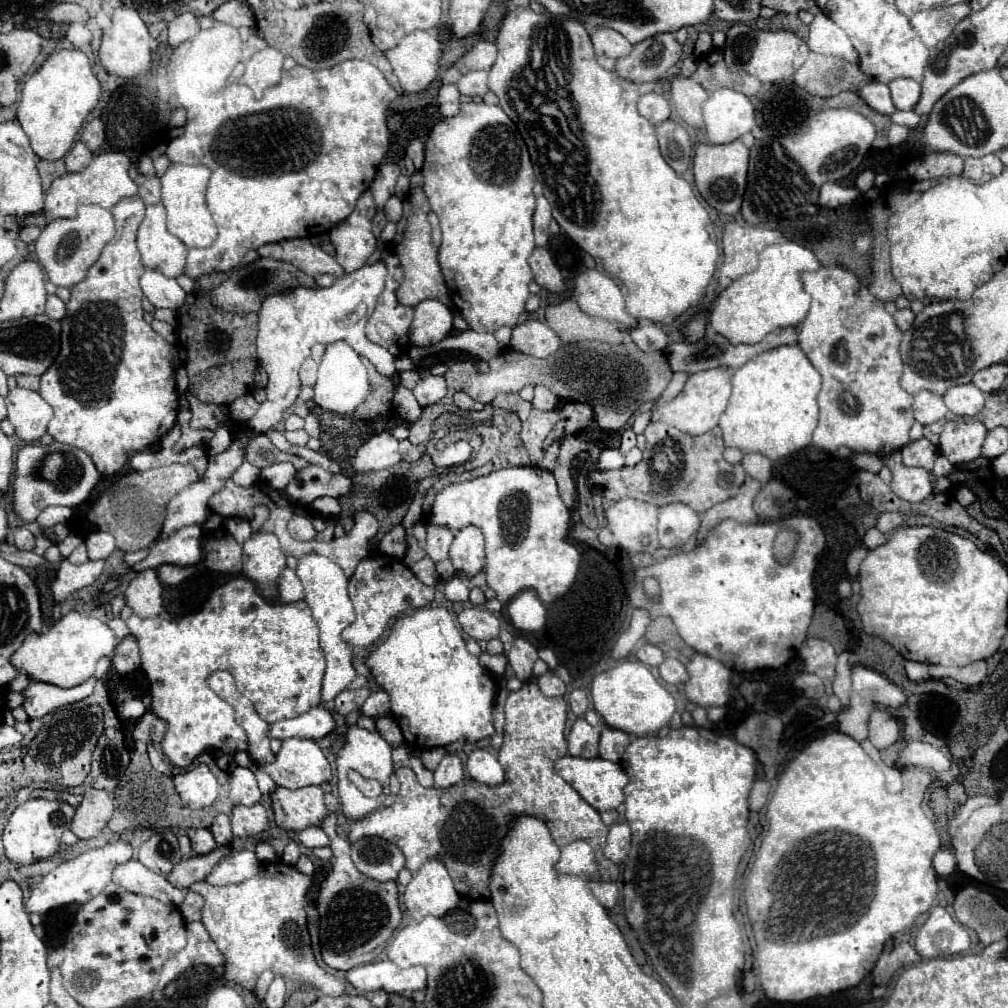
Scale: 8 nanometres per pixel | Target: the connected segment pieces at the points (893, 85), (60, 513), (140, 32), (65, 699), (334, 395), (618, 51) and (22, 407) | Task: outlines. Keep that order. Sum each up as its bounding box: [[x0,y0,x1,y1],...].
[[888,78,922,110],[40,506,72,528],[100,8,152,78],[24,676,96,718],[308,342,370,414],[592,26,632,60],[6,386,54,442]]

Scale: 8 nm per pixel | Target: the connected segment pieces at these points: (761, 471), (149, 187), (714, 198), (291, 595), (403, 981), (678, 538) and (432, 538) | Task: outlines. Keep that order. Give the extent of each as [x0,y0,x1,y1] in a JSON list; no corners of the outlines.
[[742,454,772,482],[140,176,160,206],[694,142,748,214],[278,568,304,604],[344,960,426,994],[658,504,700,548],[426,526,454,562]]

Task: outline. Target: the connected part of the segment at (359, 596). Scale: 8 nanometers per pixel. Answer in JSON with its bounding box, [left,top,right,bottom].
[342,556,434,646]

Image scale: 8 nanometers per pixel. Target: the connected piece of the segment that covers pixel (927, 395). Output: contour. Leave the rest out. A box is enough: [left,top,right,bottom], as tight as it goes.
[912,390,948,426]

